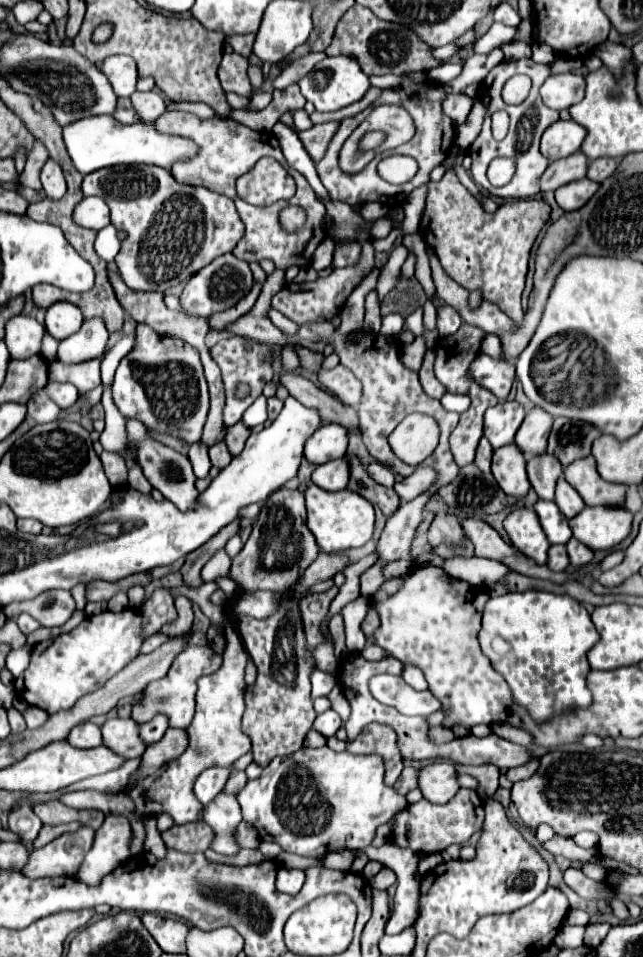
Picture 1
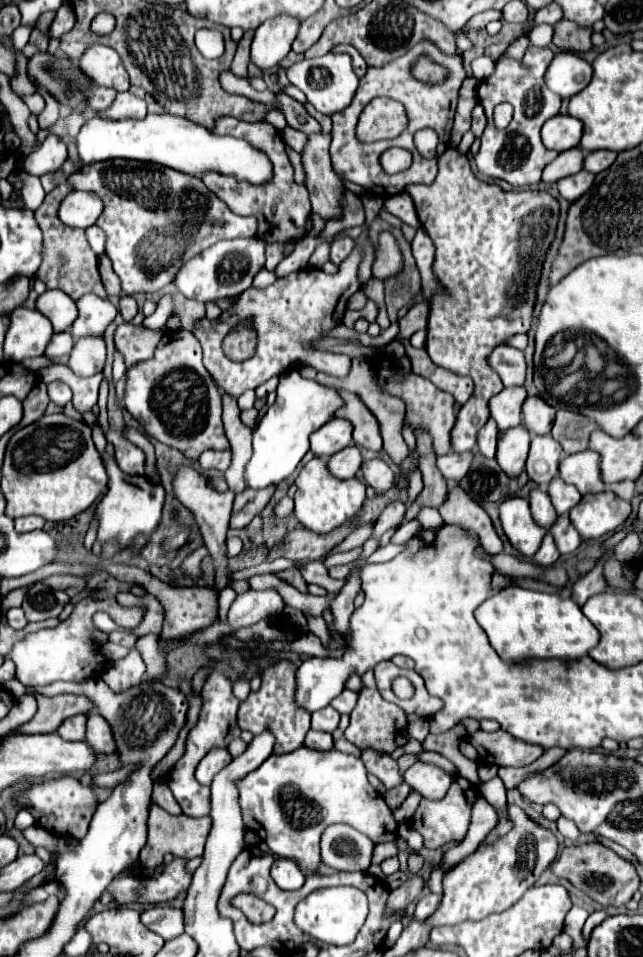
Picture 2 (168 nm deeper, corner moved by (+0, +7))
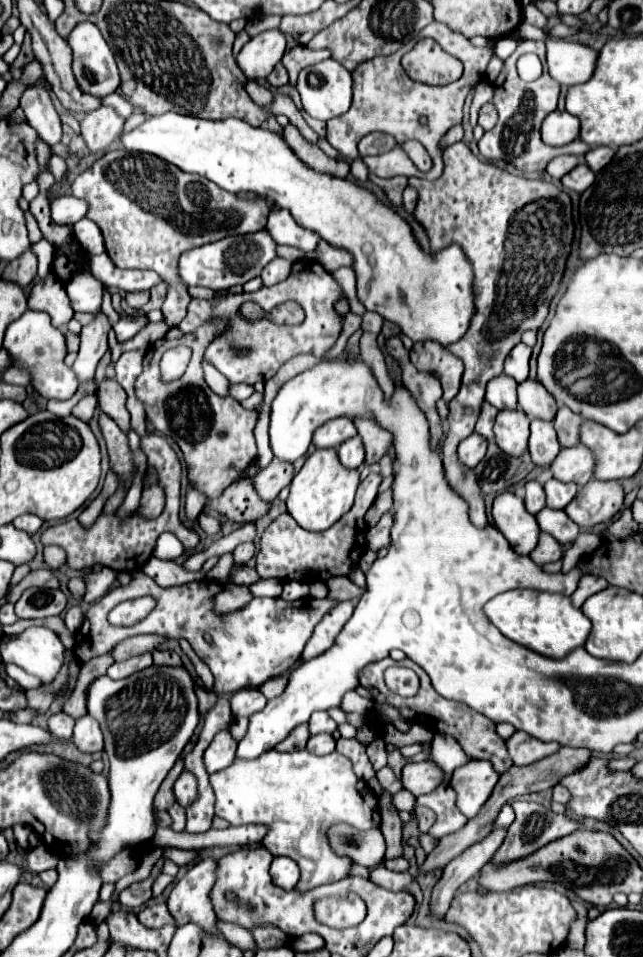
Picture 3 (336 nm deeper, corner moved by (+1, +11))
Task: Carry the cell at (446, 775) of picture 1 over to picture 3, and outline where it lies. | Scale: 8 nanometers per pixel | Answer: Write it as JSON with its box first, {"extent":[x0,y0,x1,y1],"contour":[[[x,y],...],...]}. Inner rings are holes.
{"extent":[401,761,443,797],"contour":[[[431,761],[407,763],[403,767],[401,783],[403,783],[403,789],[407,789],[415,797],[419,797],[419,795],[435,791],[435,787],[441,783],[441,777],[443,777],[443,771]]]}

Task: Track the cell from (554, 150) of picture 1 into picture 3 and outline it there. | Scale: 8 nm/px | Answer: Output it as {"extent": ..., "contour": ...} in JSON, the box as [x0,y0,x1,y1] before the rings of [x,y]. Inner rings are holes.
{"extent":[541,111,579,145],"contour":[[[553,111],[543,119],[541,139],[545,145],[567,145],[579,137],[579,119],[567,111]]]}

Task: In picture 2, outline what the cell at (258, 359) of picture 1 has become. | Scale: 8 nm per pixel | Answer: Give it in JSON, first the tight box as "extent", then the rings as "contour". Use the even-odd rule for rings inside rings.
{"extent":[194,245,364,399],"contour":[[[356,245],[348,259],[344,259],[338,265],[338,273],[324,273],[322,269],[302,269],[296,273],[290,273],[282,279],[278,279],[274,285],[256,289],[250,287],[250,291],[244,291],[236,305],[230,311],[224,311],[218,319],[210,321],[204,319],[196,323],[194,335],[202,343],[204,349],[204,365],[208,373],[214,377],[214,381],[234,399],[242,395],[246,389],[256,389],[264,381],[268,381],[274,375],[282,375],[288,371],[294,363],[304,361],[306,365],[312,365],[316,371],[334,375],[334,377],[346,377],[350,373],[352,359],[348,355],[336,355],[328,351],[318,351],[310,345],[310,341],[320,339],[320,333],[324,329],[336,327],[346,311],[346,303],[350,295],[354,295],[360,289],[358,269],[364,257],[364,249]],[[242,321],[250,321],[252,331],[256,333],[256,353],[246,361],[232,361],[222,351],[224,337],[236,329]]]}

